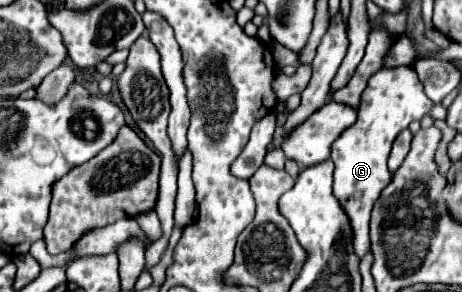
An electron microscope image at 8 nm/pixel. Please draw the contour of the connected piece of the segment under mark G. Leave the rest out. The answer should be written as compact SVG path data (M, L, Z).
M412 66L381 68L369 78L355 124L343 130L331 146L331 160L335 162L333 194L351 222L353 252L357 258L363 258L369 252L371 206L377 200L377 194L391 180L391 172L387 168L391 144L401 130L405 130L413 120L421 120L431 108L433 102L423 92L423 84Z

